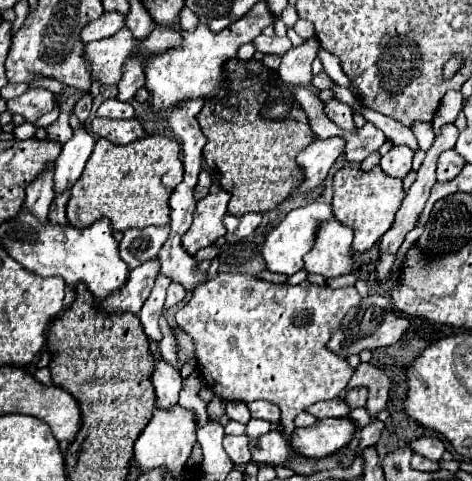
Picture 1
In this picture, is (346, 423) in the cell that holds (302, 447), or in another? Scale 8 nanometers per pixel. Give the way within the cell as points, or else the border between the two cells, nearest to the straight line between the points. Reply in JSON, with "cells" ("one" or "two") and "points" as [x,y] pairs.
{"cells":"one","points":[[330,445]]}

